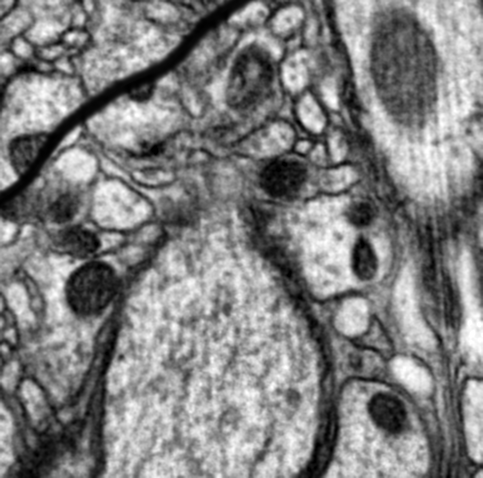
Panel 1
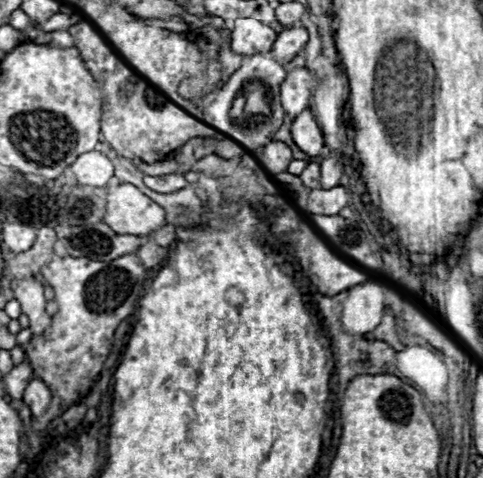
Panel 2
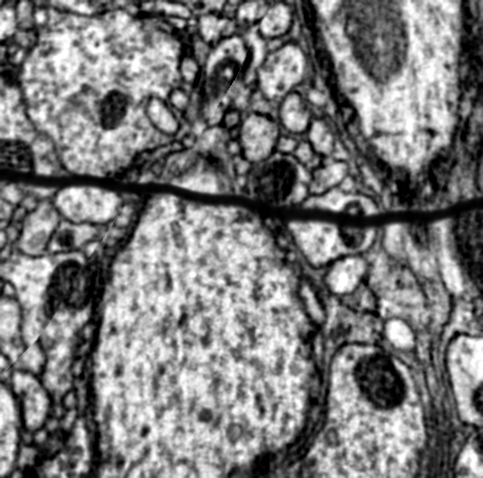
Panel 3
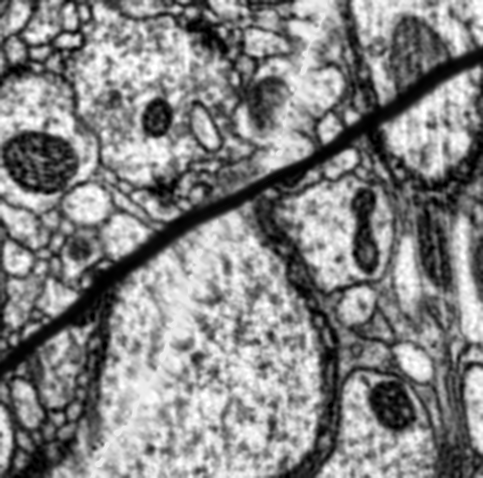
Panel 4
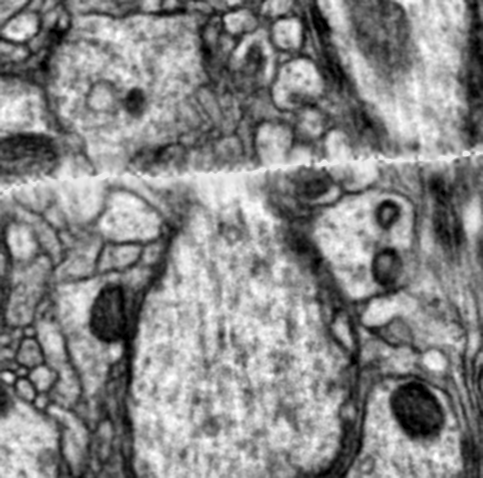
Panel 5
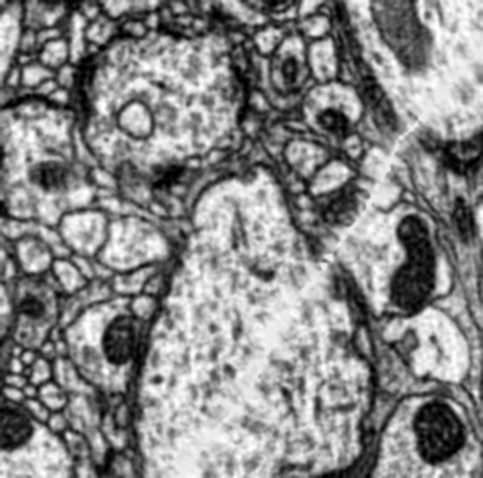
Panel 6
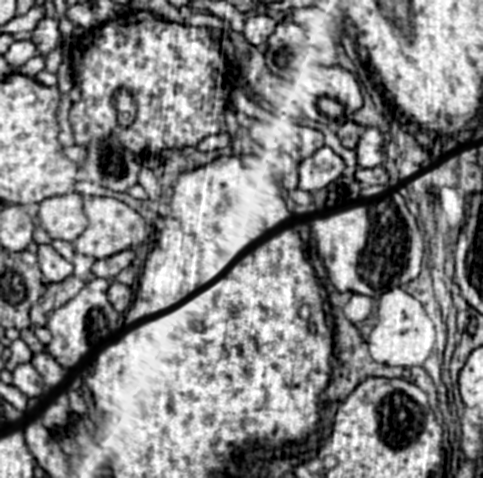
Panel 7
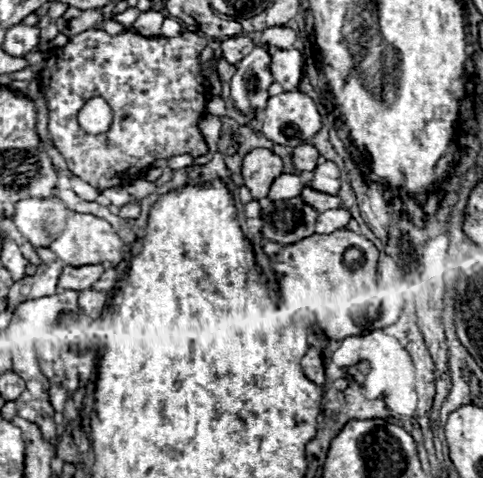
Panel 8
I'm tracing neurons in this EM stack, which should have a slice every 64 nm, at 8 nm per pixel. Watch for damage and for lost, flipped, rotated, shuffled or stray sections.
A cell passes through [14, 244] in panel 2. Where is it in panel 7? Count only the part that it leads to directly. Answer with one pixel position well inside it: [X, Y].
[15, 226]

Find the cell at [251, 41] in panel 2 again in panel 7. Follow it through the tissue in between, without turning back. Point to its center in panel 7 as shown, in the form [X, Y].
[257, 29]

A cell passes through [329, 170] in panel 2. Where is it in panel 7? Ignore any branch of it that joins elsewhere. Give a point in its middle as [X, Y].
[370, 151]

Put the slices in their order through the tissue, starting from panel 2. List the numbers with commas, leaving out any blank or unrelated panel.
2, 1, 4, 3, 5, 8, 6, 7

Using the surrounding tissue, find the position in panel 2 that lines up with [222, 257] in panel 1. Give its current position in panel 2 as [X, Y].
[233, 257]

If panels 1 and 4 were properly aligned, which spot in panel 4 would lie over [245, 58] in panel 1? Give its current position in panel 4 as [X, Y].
[261, 92]

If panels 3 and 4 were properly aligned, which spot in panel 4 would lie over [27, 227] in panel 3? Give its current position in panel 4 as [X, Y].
[67, 262]

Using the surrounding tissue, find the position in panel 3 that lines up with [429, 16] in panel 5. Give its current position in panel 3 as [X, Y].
[418, 0]

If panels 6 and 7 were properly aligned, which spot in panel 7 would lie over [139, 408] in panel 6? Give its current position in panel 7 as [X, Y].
[96, 367]

